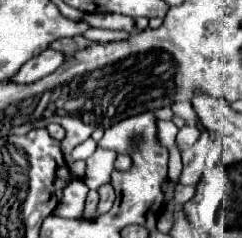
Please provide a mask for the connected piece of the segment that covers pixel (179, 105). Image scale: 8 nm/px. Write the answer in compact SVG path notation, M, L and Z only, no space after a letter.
M176 102L171 106L171 108L174 114L184 119L185 124L187 119L198 118L189 102Z

